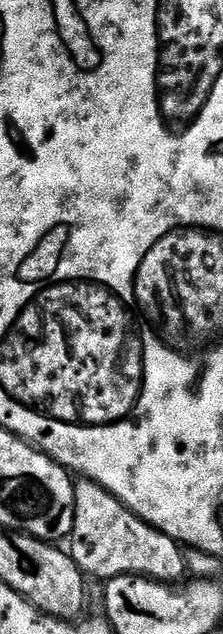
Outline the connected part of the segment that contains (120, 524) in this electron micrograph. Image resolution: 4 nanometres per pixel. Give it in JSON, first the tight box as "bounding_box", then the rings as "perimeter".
{"bounding_box":[70,479,185,583],"perimeter":[[[80,479],[75,487],[70,556],[81,573],[101,579],[135,575],[165,583],[179,582],[179,577],[185,576],[184,549],[174,538],[147,525],[98,482]]]}

